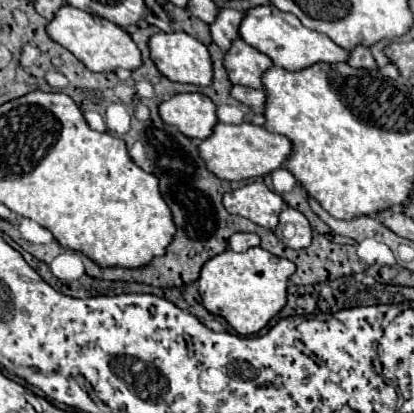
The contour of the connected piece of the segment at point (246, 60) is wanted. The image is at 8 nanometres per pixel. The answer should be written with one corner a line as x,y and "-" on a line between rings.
237,39
231,45
231,51
225,55
225,67
231,83
245,85
251,89
263,87
263,73
273,67
273,61
257,51
255,47

